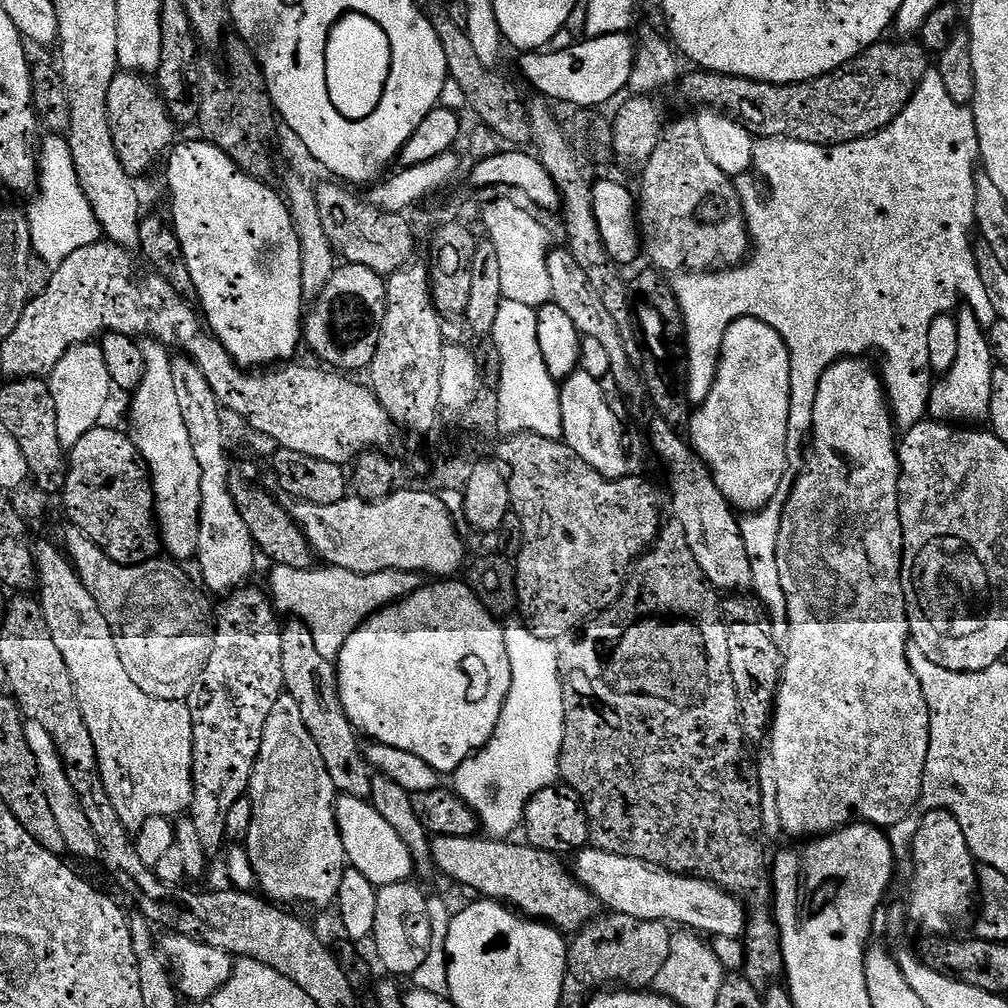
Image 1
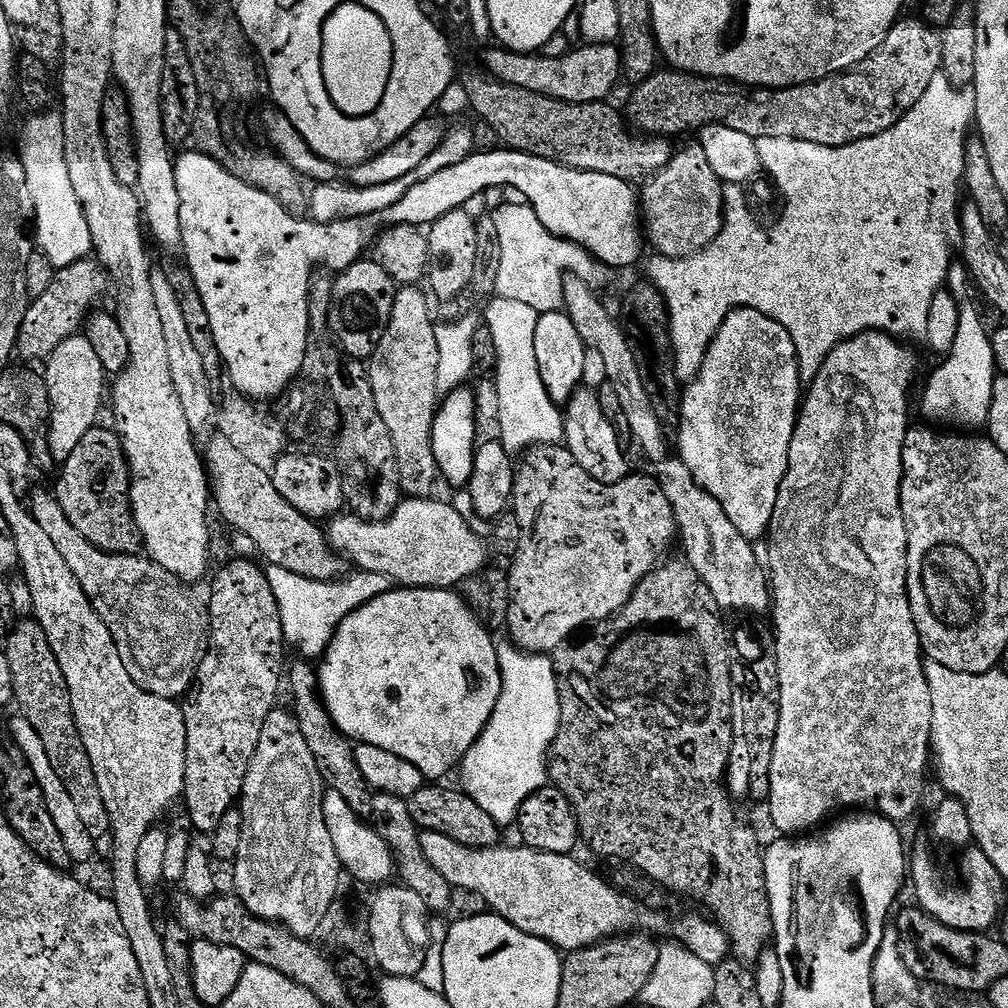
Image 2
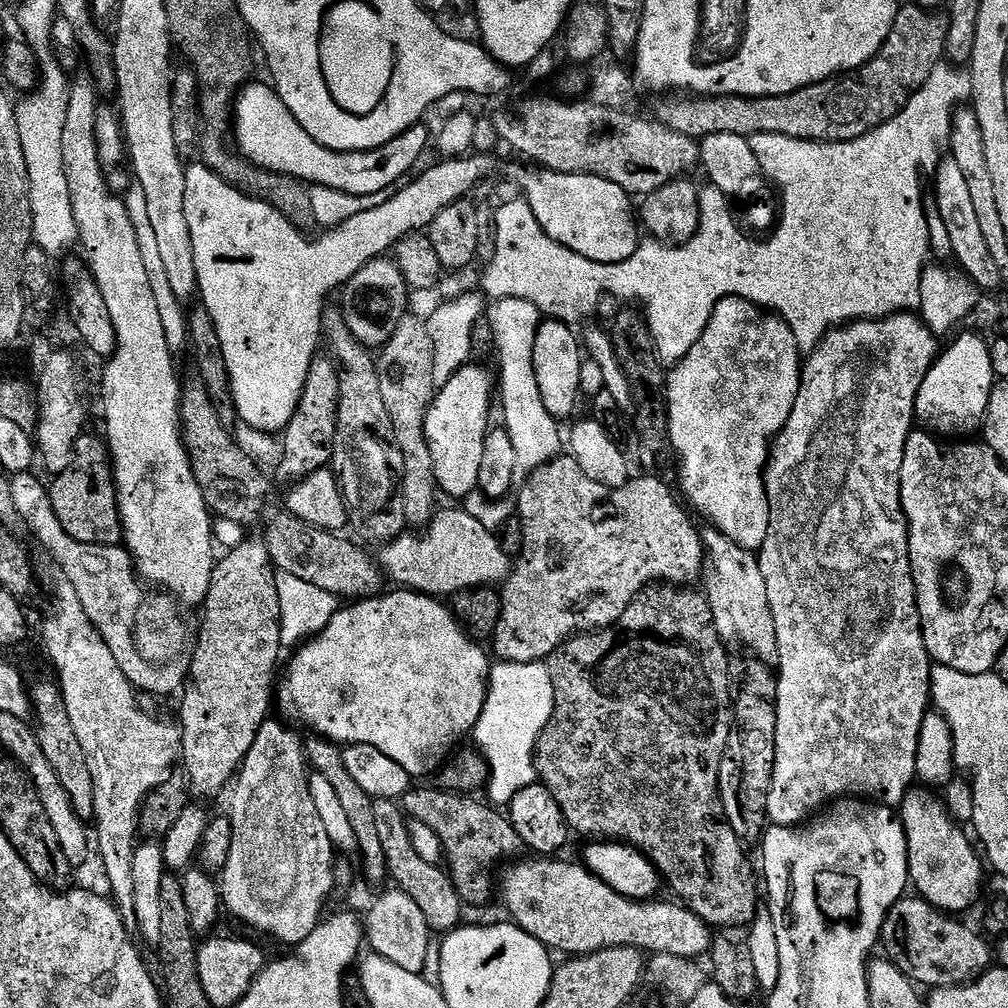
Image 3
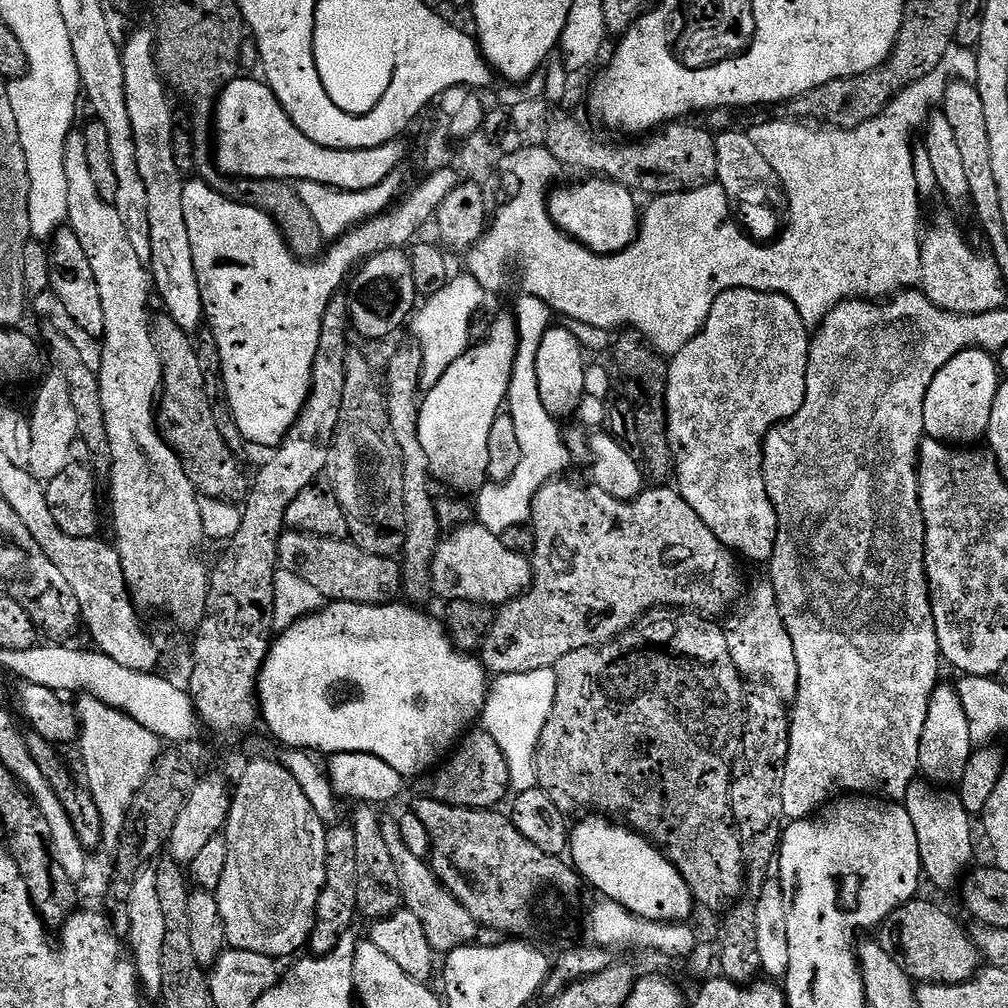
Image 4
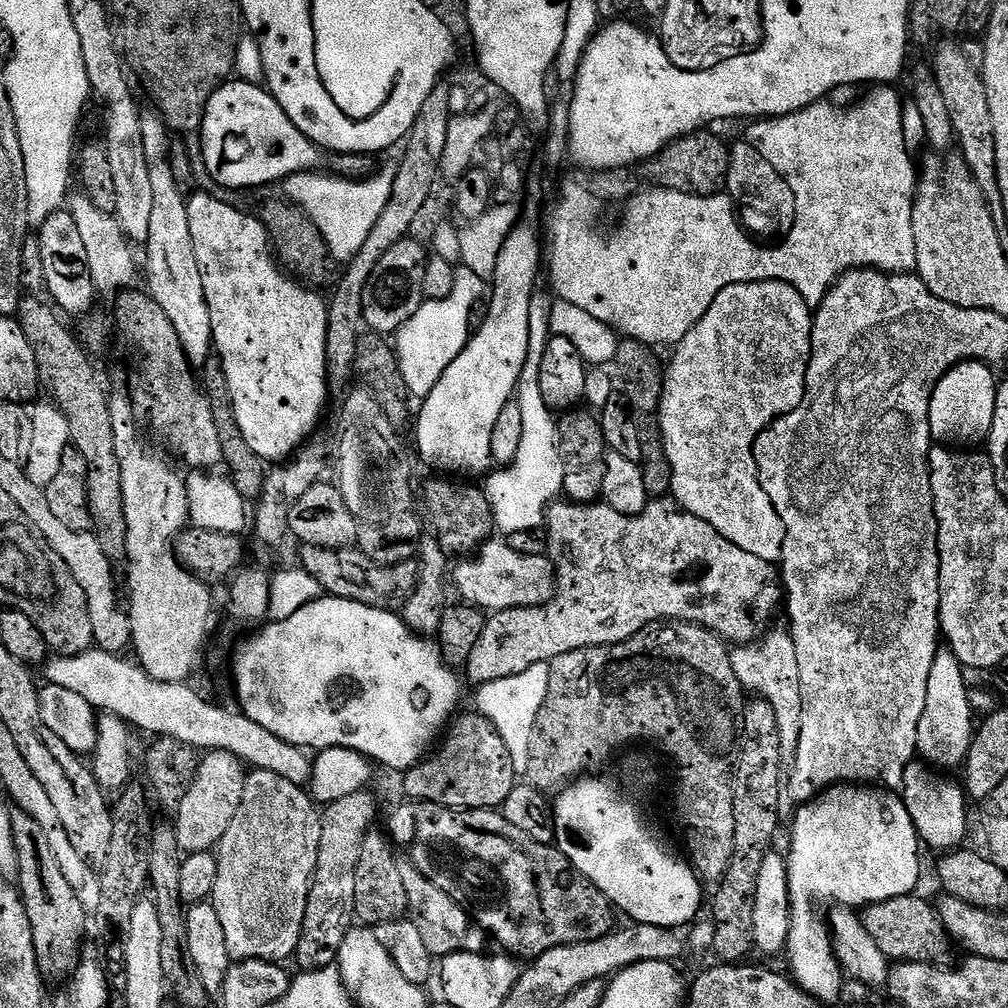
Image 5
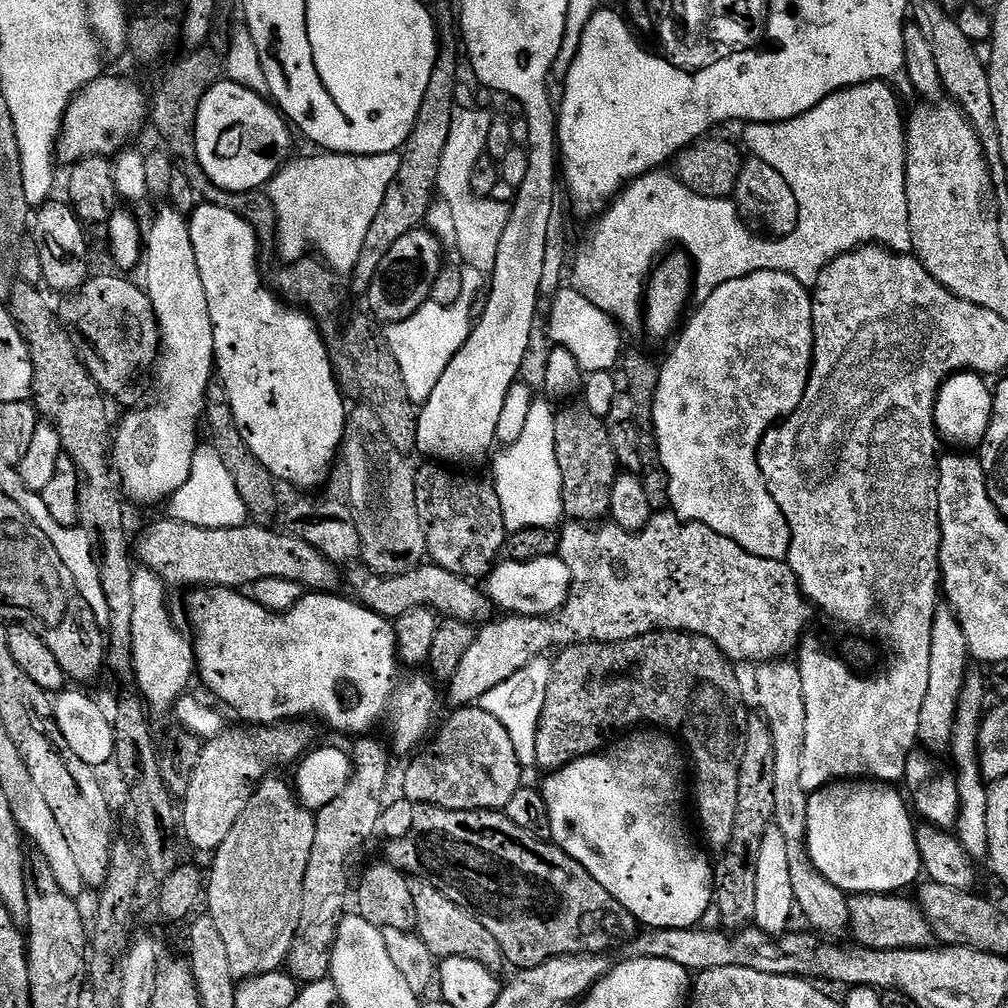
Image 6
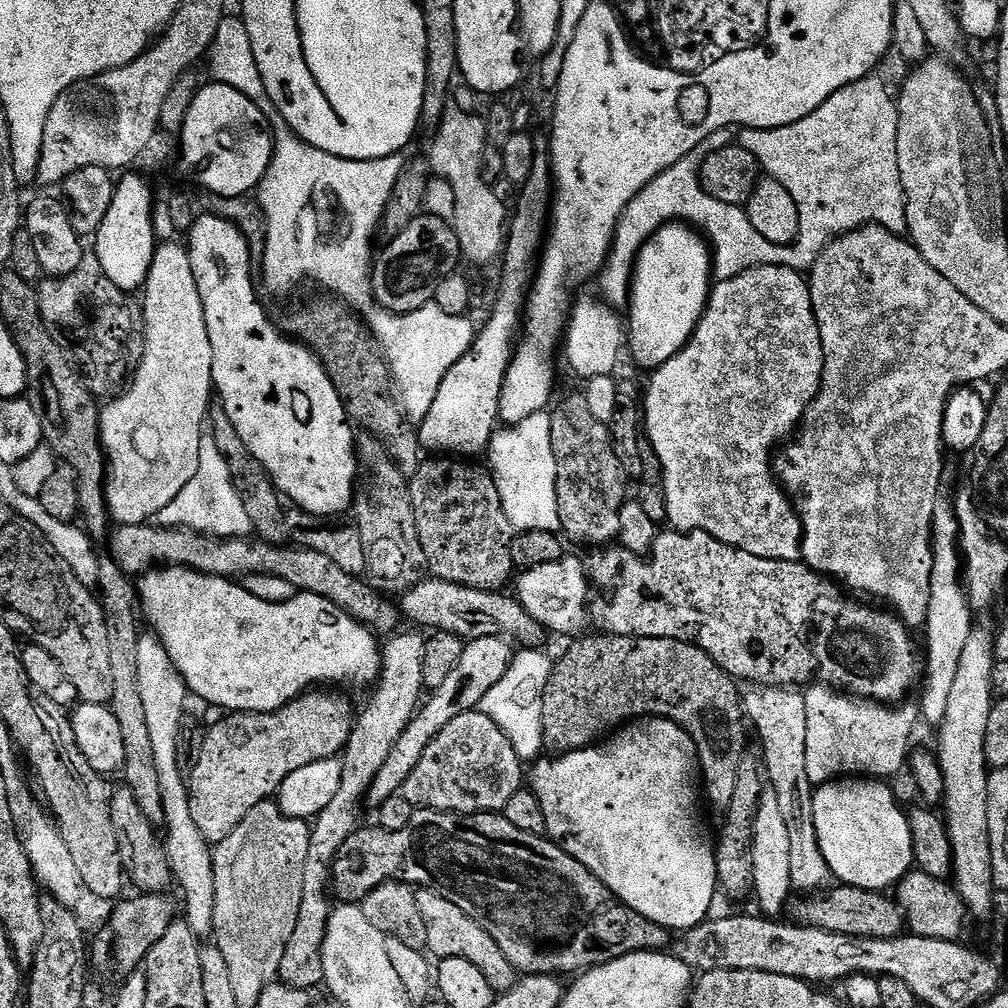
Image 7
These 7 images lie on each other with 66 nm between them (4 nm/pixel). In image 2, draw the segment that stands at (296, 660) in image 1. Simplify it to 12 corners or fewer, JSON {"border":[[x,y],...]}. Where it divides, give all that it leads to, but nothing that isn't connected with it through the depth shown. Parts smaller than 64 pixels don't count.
{"border":[[311,663],[291,665],[294,715],[328,788],[372,814],[353,741],[334,726]]}

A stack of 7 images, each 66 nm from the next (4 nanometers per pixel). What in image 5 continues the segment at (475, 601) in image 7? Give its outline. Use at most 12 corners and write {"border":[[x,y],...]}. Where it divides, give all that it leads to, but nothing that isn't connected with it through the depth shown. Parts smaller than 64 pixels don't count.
{"border":[[356,546],[299,550],[330,596],[400,610],[418,586],[412,560],[379,564]]}

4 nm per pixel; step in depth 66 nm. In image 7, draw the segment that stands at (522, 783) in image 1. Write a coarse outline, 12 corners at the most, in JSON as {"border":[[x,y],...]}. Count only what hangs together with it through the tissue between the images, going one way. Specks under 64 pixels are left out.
{"border":[[517,651],[479,711],[522,762],[545,751],[542,698],[553,657]]}

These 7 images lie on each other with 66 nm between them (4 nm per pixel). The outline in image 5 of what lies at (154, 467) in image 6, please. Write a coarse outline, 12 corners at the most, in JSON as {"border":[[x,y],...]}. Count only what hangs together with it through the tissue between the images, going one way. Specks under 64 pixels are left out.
{"border":[[140,113],[150,168],[146,291],[178,330],[188,362],[213,355],[188,201],[173,137]]}

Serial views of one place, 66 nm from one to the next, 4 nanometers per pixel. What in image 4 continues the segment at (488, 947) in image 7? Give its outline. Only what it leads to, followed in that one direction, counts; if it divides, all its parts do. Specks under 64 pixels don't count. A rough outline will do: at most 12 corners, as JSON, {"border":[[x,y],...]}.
{"border":[[399,819],[382,839],[400,899],[433,952],[477,939],[475,918],[446,890],[425,857],[402,842]]}

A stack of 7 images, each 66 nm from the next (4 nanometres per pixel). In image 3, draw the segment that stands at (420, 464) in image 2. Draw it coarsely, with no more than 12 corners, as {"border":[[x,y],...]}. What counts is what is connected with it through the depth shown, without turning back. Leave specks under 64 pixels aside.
{"border":[[413,314],[375,357],[409,525],[436,515],[434,346]]}

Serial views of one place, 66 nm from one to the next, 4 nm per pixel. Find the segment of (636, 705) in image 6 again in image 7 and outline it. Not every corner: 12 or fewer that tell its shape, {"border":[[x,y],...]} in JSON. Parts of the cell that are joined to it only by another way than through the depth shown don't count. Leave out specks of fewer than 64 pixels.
{"border":[[573,639],[542,698],[545,749],[629,722],[694,742],[707,803],[746,758],[737,681],[690,642]]}

